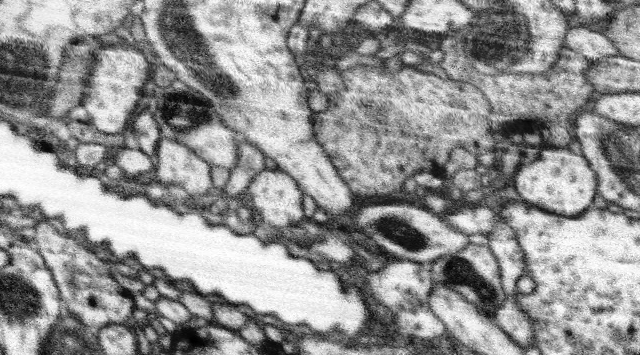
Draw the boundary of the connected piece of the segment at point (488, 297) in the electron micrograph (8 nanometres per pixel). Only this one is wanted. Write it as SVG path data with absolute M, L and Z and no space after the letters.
M467 245L455 255L443 255L435 259L430 266L435 283L447 284L447 287L459 292L481 315L491 318L506 298L497 258L487 246Z

